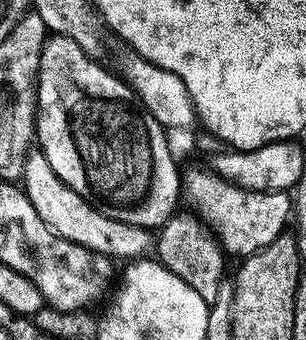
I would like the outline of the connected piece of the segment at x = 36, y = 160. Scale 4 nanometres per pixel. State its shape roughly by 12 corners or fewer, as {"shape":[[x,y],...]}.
{"shape":[[42,152],[25,193],[59,238],[106,258],[153,250],[146,226],[105,216],[66,186]]}

